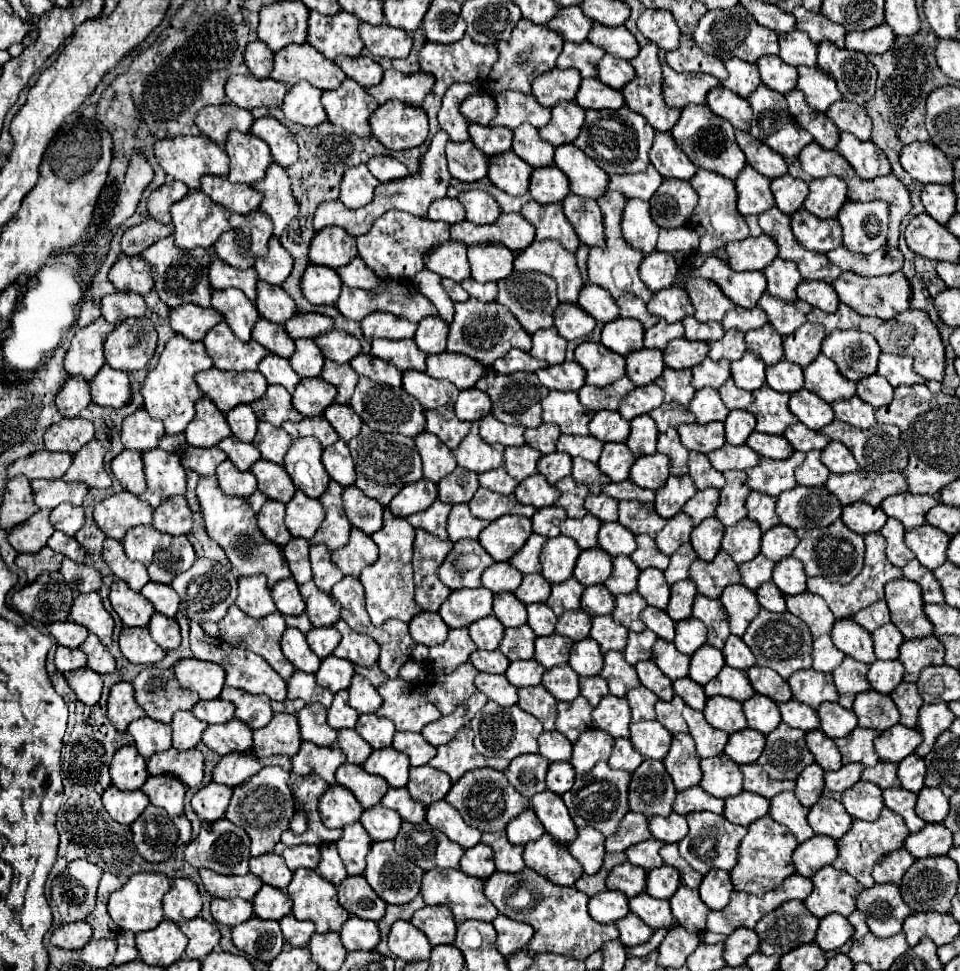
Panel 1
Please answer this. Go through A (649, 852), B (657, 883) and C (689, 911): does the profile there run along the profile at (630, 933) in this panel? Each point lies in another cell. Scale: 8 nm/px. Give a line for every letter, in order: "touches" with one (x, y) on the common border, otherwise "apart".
A: apart
B: apart
C: apart

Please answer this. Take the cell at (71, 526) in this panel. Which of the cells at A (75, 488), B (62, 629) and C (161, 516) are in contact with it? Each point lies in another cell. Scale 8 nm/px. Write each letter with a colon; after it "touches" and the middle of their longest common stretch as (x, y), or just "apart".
A: touches (65, 502)
B: apart
C: apart

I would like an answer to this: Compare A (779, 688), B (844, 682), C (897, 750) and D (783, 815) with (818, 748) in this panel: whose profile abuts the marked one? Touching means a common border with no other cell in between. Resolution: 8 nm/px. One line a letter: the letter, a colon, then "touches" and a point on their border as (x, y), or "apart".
A: apart
B: apart
C: apart
D: apart

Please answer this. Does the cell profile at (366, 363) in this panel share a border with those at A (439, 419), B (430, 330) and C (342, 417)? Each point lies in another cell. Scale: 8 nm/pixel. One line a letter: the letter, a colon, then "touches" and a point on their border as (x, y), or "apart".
A: apart
B: apart
C: apart

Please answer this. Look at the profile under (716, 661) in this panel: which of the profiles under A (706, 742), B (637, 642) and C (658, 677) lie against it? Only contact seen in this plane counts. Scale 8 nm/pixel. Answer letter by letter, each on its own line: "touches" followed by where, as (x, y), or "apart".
A: apart
B: apart
C: apart

